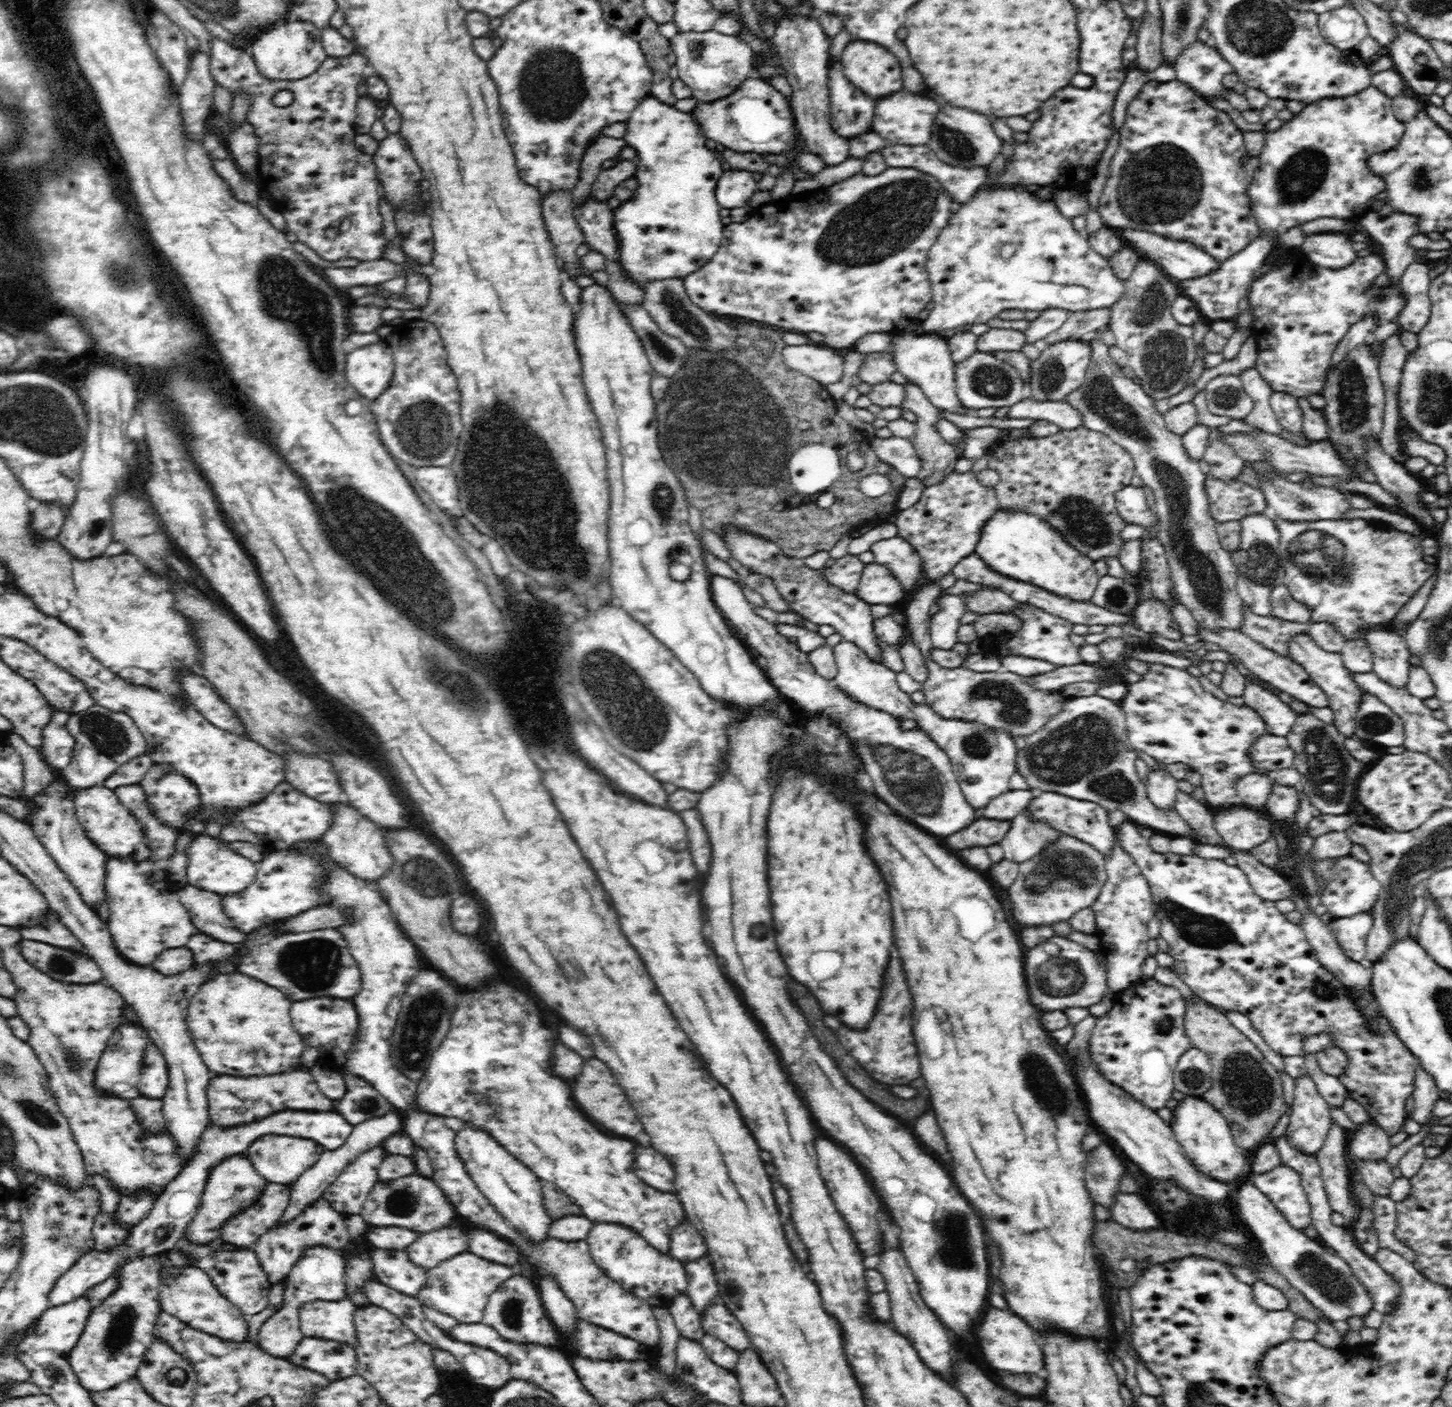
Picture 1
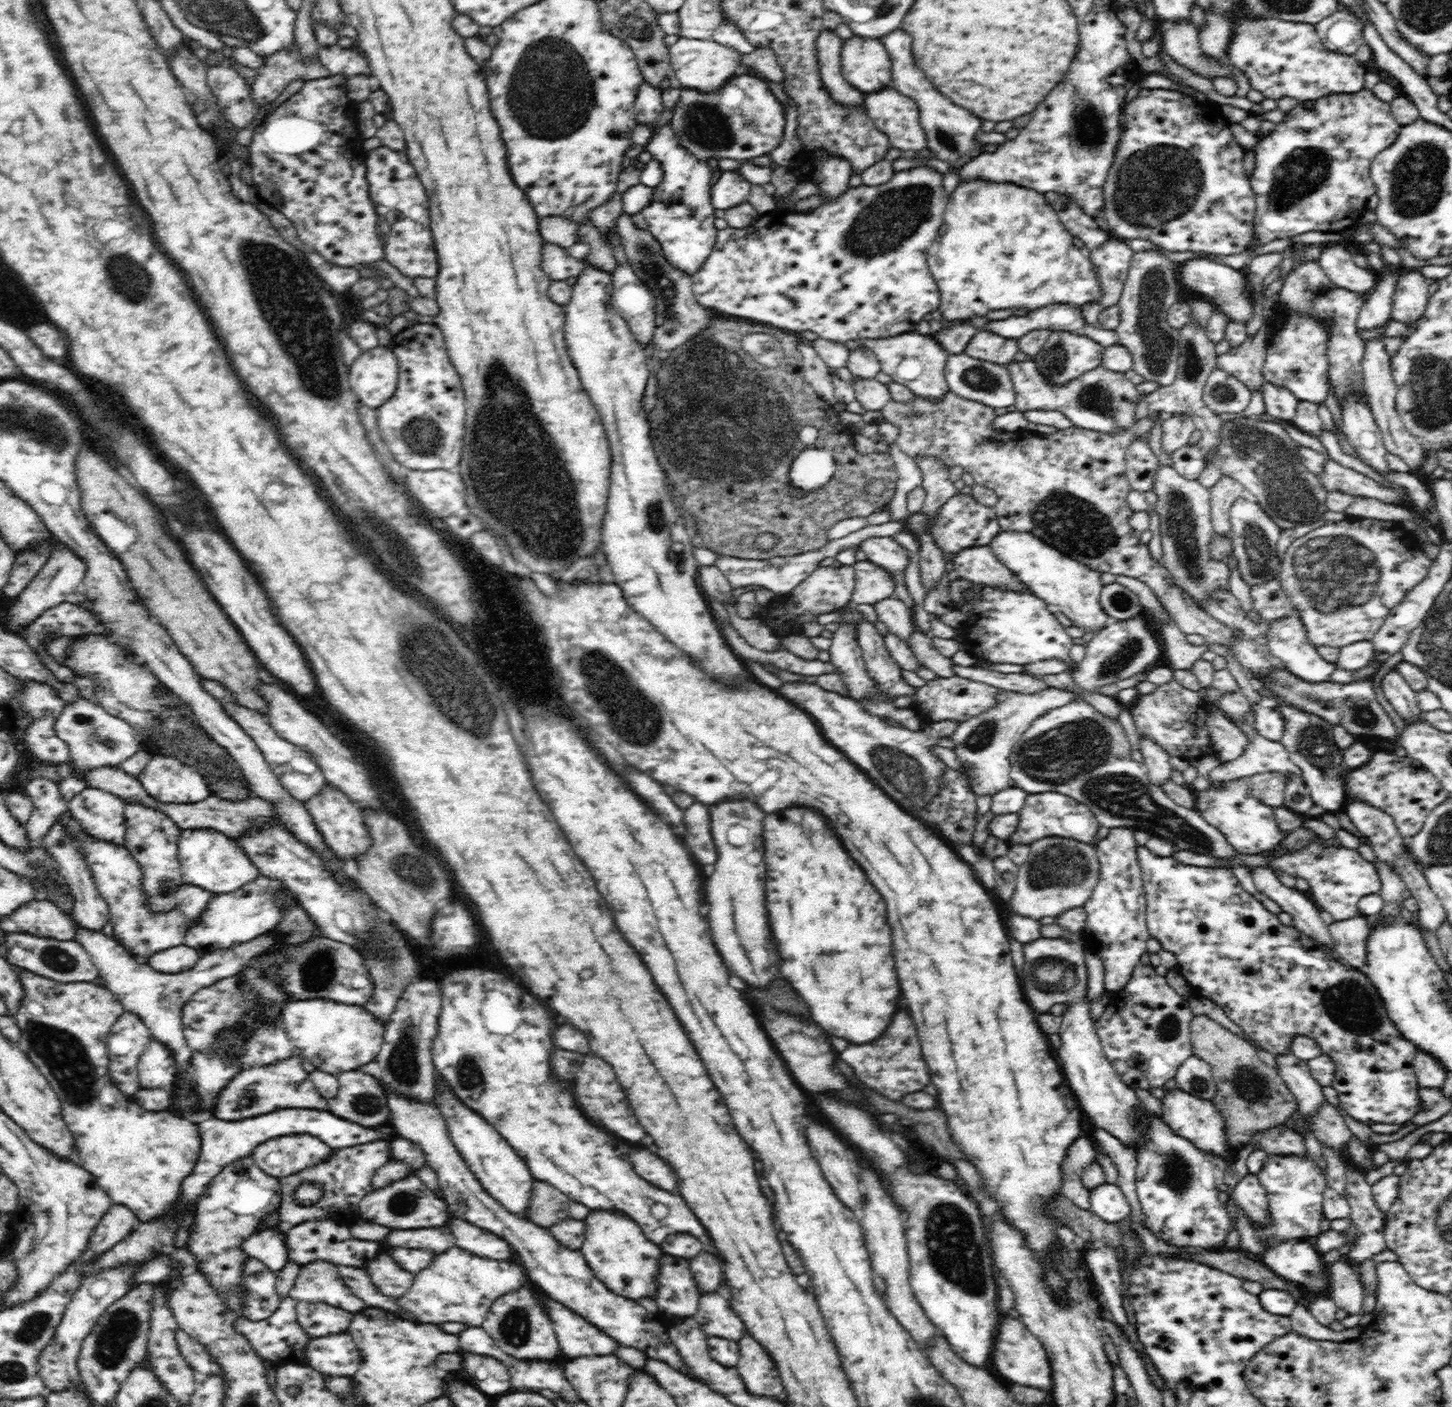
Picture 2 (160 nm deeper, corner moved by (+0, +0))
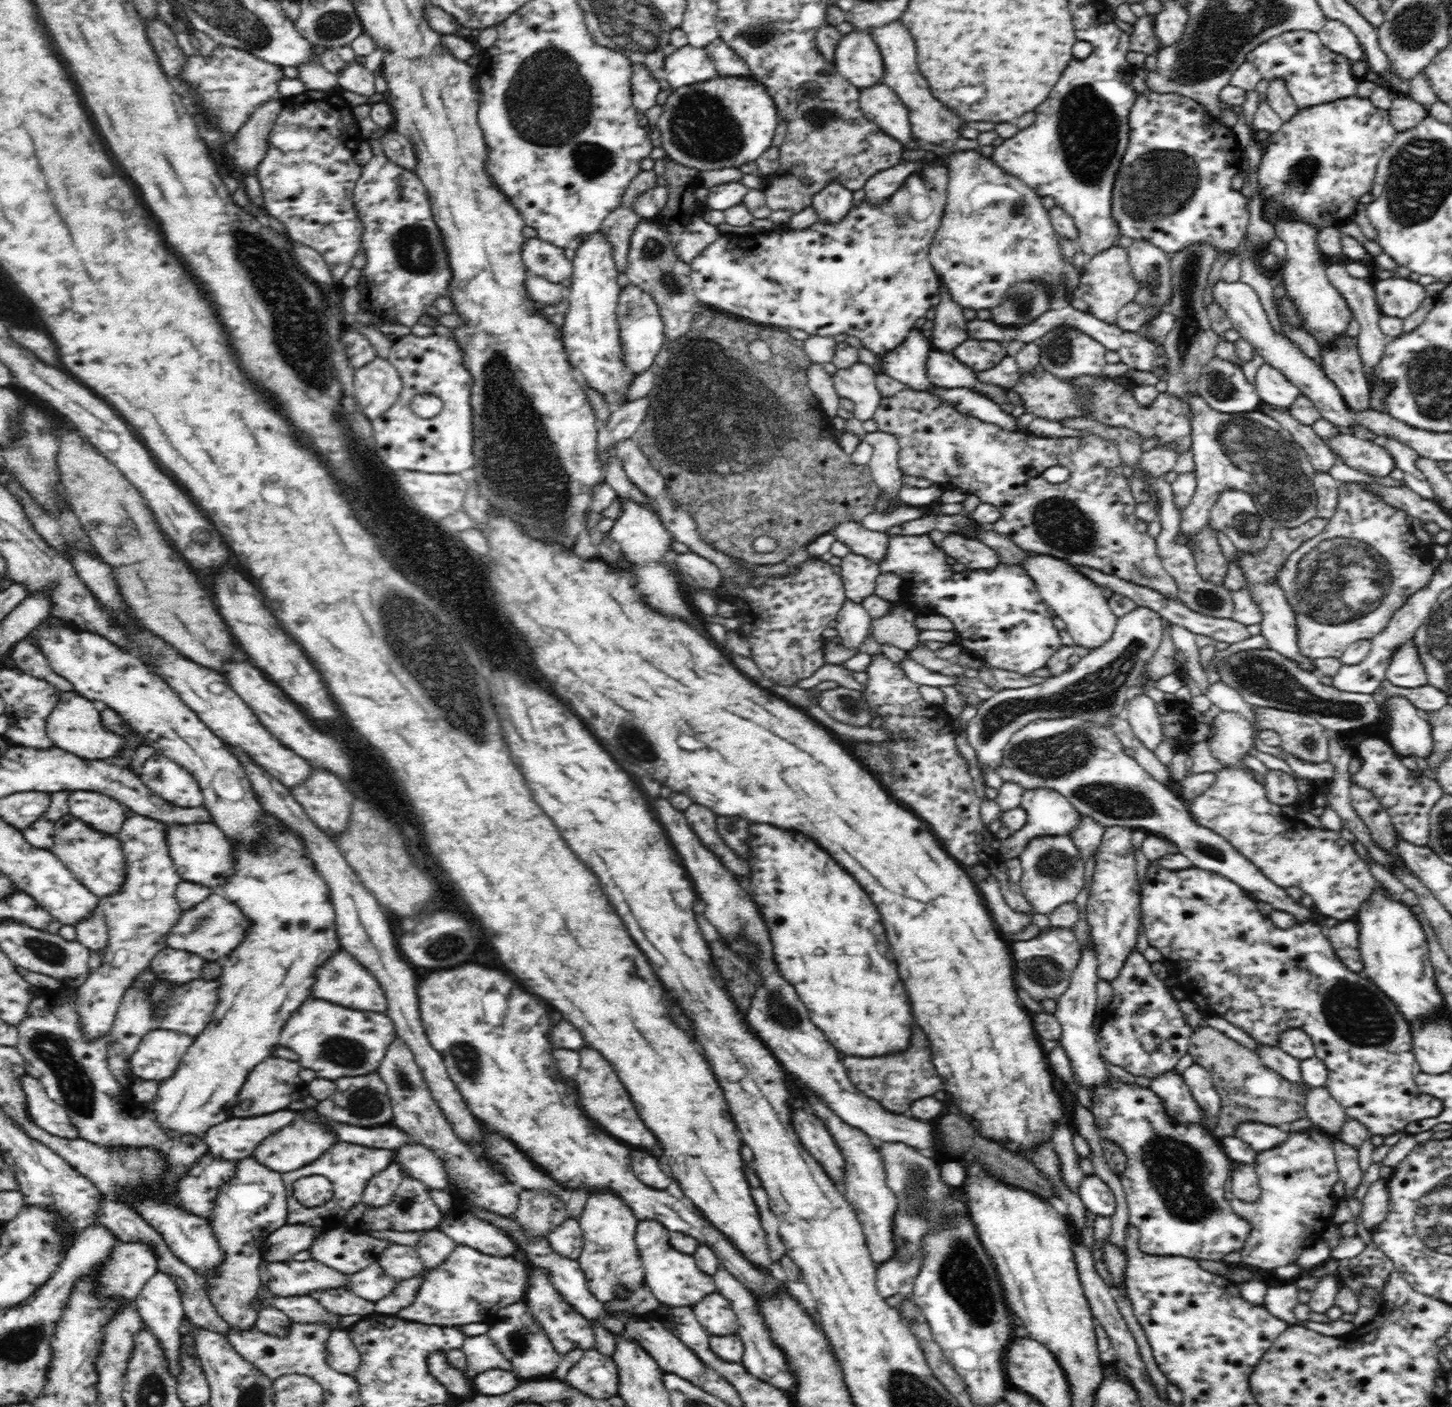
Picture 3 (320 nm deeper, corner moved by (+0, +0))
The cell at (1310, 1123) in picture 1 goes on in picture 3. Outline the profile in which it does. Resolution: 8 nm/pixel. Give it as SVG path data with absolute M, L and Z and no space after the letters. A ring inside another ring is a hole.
M1258 1045L1255 1053L1264 1064L1264 1067L1277 1072L1282 1078L1294 1082L1295 1084L1304 1085L1306 1090L1309 1086L1302 1081L1302 1071L1300 1071L1300 1060L1290 1056L1278 1046Z

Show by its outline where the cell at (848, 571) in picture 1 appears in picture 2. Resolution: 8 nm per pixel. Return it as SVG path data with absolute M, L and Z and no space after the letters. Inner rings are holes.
M853 565L840 567L818 567L808 575L808 578L798 584L794 590L782 596L777 596L767 605L767 614L761 620L771 622L773 631L781 636L792 632L801 632L806 622L814 622L820 614L834 612L852 604L852 596L856 586L856 574Z

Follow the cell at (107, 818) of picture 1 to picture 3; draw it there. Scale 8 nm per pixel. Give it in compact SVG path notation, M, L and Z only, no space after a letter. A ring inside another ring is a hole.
M94 791L72 792L68 796L68 806L72 816L106 834L117 834L128 817L116 800L106 796L102 798L102 794Z

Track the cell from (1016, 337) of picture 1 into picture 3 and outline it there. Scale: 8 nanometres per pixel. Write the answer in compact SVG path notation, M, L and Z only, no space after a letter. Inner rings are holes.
M968 338L961 342L954 350L951 350L951 353L975 372L994 368L1004 357L1008 356L1005 343L975 338Z

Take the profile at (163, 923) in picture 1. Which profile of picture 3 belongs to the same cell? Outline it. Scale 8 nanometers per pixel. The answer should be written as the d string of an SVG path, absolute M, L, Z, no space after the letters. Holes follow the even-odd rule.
M66 814L54 823L53 853L98 898L116 894L125 879L125 856L116 834L106 834Z

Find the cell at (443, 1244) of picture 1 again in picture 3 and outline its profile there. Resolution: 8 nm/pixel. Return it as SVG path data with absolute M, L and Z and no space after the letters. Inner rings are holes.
M390 1244L392 1246L387 1246L377 1256L378 1264L384 1268L384 1272L388 1276L396 1278L398 1282L418 1276L422 1272L422 1262L420 1262L416 1250L410 1246Z

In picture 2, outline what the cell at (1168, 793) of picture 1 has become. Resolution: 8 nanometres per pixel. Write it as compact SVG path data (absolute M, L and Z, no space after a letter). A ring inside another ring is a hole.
M1140 739L1140 752L1144 758L1143 763L1148 767L1148 777L1154 785L1161 787L1166 781L1170 780L1172 767L1168 763L1170 755L1154 741L1154 739Z

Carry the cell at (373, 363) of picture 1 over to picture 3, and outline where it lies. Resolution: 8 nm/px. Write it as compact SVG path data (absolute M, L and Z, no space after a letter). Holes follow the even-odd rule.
M377 356L355 370L353 386L360 412L373 421L398 400L403 382L396 368L387 359Z

